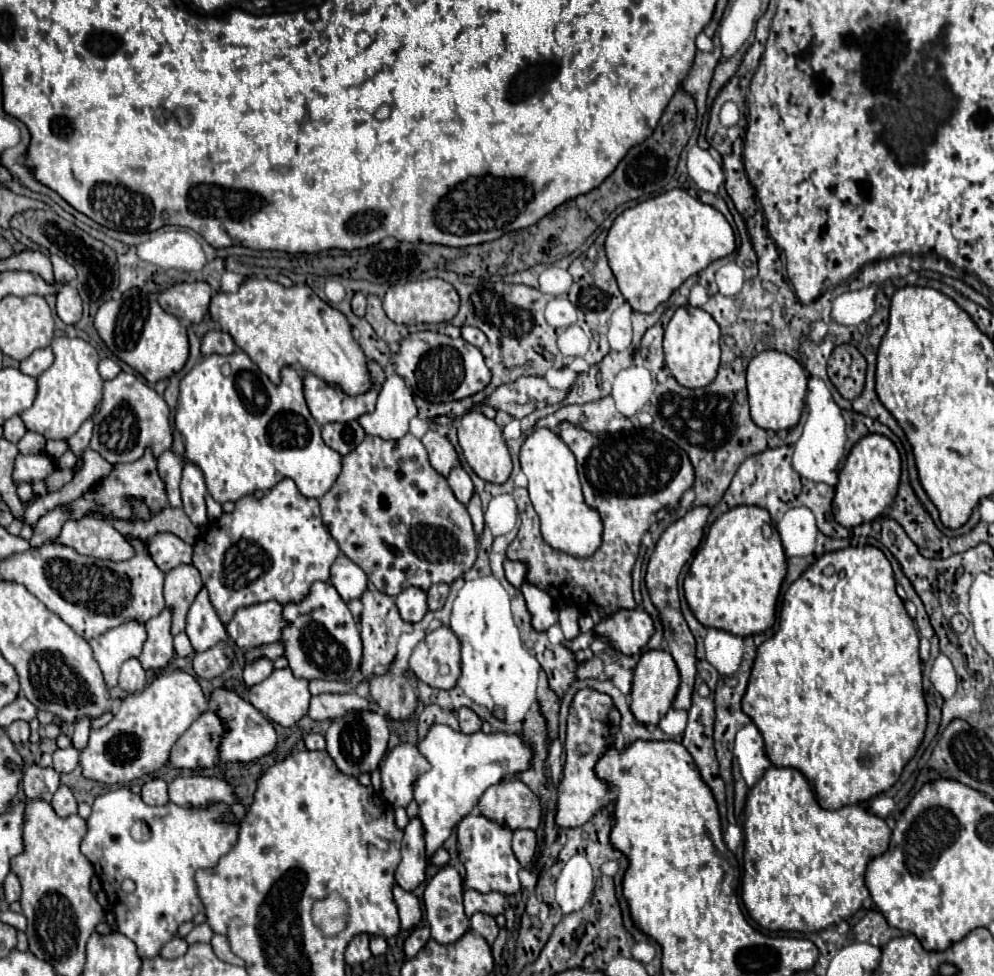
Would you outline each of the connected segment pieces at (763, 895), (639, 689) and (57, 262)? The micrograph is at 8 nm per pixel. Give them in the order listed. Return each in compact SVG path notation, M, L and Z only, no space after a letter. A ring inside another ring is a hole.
M769 767L755 787L749 789L745 807L745 855L741 897L751 919L769 931L815 933L835 927L855 915L869 897L865 887L867 865L887 851L891 829L885 819L861 805L847 805L837 811L821 809L809 783L797 769Z
M663 649L645 651L635 667L635 689L631 687L631 711L635 719L645 725L649 723L657 725L661 717L665 717L665 713L669 711L677 689L679 689L679 671L671 653Z
M49 255L49 259L51 259L51 263L53 263L53 275L55 275L55 281L59 281L59 283L71 283L71 281L77 277L75 269L73 269L67 261L63 261L61 257Z

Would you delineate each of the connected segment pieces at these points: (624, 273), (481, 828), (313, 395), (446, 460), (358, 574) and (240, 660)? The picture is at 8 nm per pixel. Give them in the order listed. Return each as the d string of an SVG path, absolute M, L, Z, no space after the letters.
M673 189L629 207L615 219L605 241L605 253L619 289L633 311L641 313L653 313L683 281L733 251L735 233L723 213L691 197L685 189Z
M473 809L457 825L457 849L467 869L467 879L463 883L465 889L475 889L479 893L499 891L503 895L513 895L521 889L521 881L519 881L521 863L517 861L511 849L511 837L513 837L513 829L509 829L505 823L487 819L477 809Z
M369 361L369 369L373 369L373 389L355 397L349 397L339 387L329 385L319 377L307 373L303 383L307 405L313 419L319 425L325 425L331 421L353 421L365 413L371 413L375 409L377 393L381 389L381 383L385 381L385 375L383 369L373 361Z
M429 429L421 441L423 441L423 445L425 445L427 453L429 453L429 461L431 461L433 469L435 469L439 475L447 477L449 471L451 471L451 469L455 467L455 463L457 463L457 451L455 451L453 445L449 443L449 439L447 439L441 431Z
M339 555L331 565L331 583L335 585L343 601L349 603L351 599L359 599L367 589L367 575L347 555Z
M265 601L265 603L257 603L257 605L239 609L235 613L235 617L231 619L231 623L225 627L227 635L237 645L238 654L235 657L235 663L223 675L211 680L213 686L223 688L225 677L242 679L246 665L244 653L255 647L261 647L261 645L281 641L283 625L285 625L283 605L279 601Z

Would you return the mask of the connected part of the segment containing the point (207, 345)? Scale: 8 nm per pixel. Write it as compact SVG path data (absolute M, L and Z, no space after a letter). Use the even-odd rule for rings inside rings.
M213 329L207 331L203 341L201 341L201 353L203 355L211 355L211 353L219 353L219 355L231 355L235 351L235 343L231 339L229 333L221 331L221 329Z

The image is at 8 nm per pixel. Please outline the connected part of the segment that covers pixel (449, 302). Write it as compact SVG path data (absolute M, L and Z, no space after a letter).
M440 278L423 279L397 283L387 289L383 297L383 309L387 317L395 323L415 325L415 323L445 323L451 321L459 311L459 295L451 283Z

